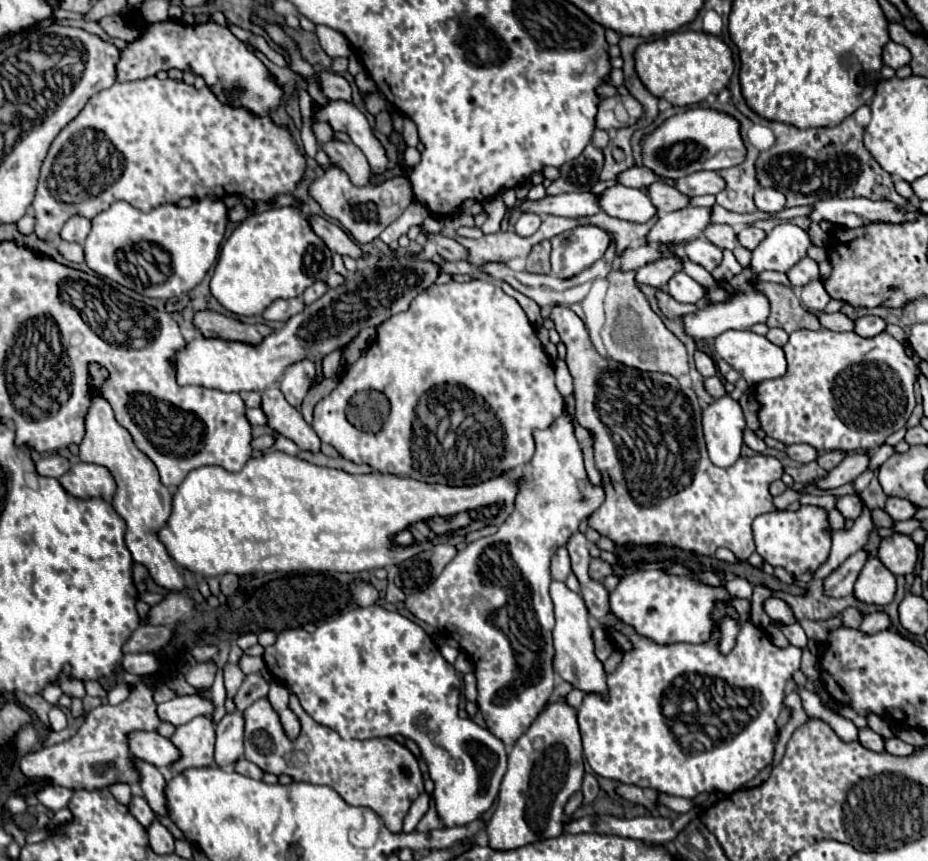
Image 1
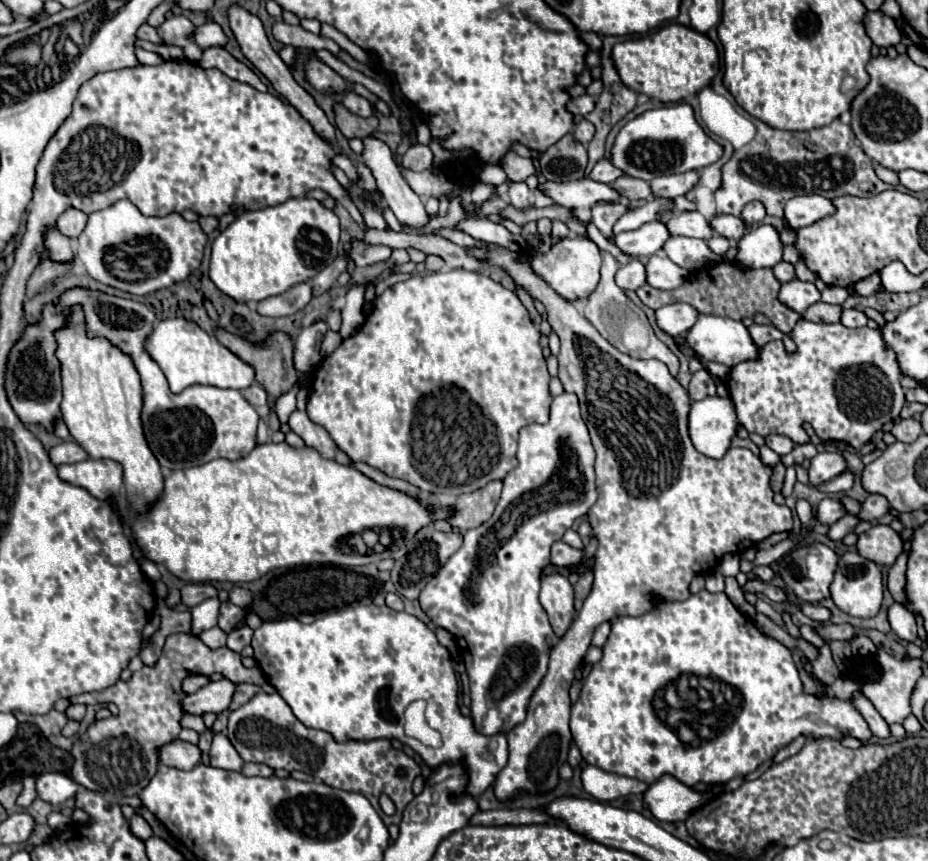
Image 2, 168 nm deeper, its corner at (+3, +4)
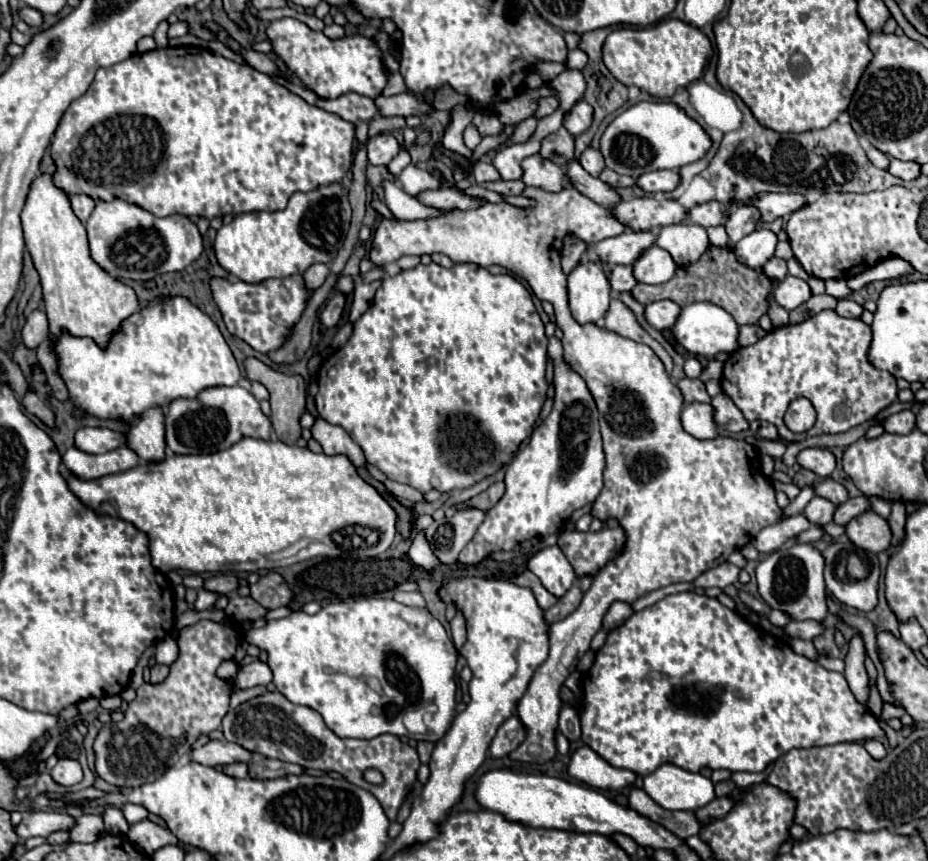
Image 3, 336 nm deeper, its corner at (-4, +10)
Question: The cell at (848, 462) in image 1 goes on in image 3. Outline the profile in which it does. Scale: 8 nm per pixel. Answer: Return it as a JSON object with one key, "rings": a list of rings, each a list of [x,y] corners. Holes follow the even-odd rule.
{"rings":[[[803,449],[797,455],[797,463],[809,471],[813,471],[817,477],[825,479],[833,473],[837,459],[829,449]]]}

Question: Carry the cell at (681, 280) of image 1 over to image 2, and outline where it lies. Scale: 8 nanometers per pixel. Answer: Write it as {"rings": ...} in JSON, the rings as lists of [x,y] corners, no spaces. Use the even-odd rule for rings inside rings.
{"rings":[[[662,251],[646,261],[646,283],[654,289],[676,289],[686,277],[688,271],[680,271],[680,267],[676,267],[676,263],[672,263]]]}

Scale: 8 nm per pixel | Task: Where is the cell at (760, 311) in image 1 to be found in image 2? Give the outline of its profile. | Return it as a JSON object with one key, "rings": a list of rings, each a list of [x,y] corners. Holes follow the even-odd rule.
{"rings":[[[688,303],[664,305],[654,313],[656,313],[658,327],[670,337],[684,335],[684,331],[692,327],[692,323],[696,323],[696,315],[698,315],[698,311],[692,311],[692,307],[688,307]]]}

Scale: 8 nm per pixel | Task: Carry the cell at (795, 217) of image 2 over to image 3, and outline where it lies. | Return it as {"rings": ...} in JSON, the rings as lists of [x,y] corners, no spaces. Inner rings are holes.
{"rings":[[[763,193],[757,195],[751,205],[761,211],[761,221],[773,221],[805,207],[807,199],[801,193]]]}

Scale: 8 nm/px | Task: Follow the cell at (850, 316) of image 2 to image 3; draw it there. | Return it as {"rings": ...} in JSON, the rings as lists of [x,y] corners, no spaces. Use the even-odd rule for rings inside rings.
{"rings":[[[841,299],[837,303],[837,309],[835,309],[841,317],[853,317],[853,319],[859,319],[861,313],[863,313],[863,307],[859,303],[855,303],[853,299]]]}

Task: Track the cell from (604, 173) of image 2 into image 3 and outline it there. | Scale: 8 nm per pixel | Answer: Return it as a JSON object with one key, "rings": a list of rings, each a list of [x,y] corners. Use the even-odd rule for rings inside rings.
{"rings":[[[587,149],[587,151],[579,157],[579,163],[581,163],[581,167],[583,167],[589,175],[593,175],[593,177],[599,177],[599,173],[605,169],[605,165],[603,165],[603,155],[601,155],[597,149]]]}

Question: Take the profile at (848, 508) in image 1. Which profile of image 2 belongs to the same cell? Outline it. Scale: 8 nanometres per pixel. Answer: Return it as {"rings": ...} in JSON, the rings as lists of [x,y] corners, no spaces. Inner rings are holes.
{"rings":[[[826,497],[818,503],[818,509],[816,509],[816,521],[822,523],[822,525],[832,525],[836,523],[842,515],[844,515],[844,507],[838,499],[832,499],[832,497]]]}

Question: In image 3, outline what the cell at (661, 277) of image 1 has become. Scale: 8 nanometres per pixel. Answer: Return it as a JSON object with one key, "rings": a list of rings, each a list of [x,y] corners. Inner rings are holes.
{"rings":[[[613,265],[611,271],[613,273],[611,273],[609,283],[611,283],[613,291],[631,291],[637,285],[637,281],[631,273],[631,265]]]}

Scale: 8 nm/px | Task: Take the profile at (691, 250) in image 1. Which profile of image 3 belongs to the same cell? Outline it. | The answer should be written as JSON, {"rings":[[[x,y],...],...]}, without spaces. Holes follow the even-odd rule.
{"rings":[[[667,225],[661,227],[657,245],[669,251],[679,267],[695,263],[709,245],[707,231],[701,225]]]}

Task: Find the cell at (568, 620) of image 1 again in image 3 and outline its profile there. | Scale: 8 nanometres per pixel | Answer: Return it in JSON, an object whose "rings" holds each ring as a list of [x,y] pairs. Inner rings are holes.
{"rings":[[[557,545],[537,551],[529,559],[527,567],[539,577],[541,585],[557,599],[561,599],[567,593],[567,589],[571,589],[573,583],[577,581],[573,567],[569,565],[569,561],[565,559],[563,551]]]}

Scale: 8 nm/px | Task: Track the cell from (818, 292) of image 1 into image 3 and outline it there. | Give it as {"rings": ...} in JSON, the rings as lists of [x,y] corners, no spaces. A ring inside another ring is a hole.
{"rings":[[[787,275],[783,281],[779,281],[779,285],[775,287],[775,303],[785,307],[787,311],[803,305],[803,301],[807,301],[811,297],[811,289],[807,285],[807,281],[799,279],[799,277],[793,277],[793,275]]]}

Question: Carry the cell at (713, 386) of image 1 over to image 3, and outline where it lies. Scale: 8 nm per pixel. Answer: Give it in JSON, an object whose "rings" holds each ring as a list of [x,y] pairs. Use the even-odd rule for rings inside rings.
{"rings":[[[681,379],[677,383],[677,387],[681,389],[685,403],[693,403],[693,401],[701,401],[701,403],[711,403],[711,395],[705,389],[705,383],[701,379]]]}

